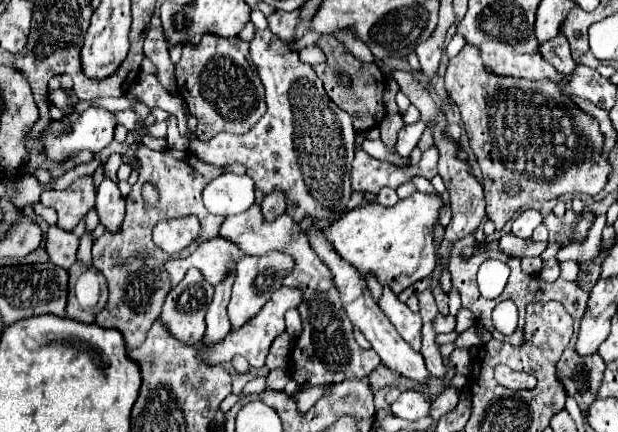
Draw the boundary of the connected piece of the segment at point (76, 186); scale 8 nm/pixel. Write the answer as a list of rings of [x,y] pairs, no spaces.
[[[91,176],[77,178],[67,190],[45,190],[41,194],[41,204],[57,210],[57,226],[63,230],[73,230],[79,220],[95,206],[95,184]]]

